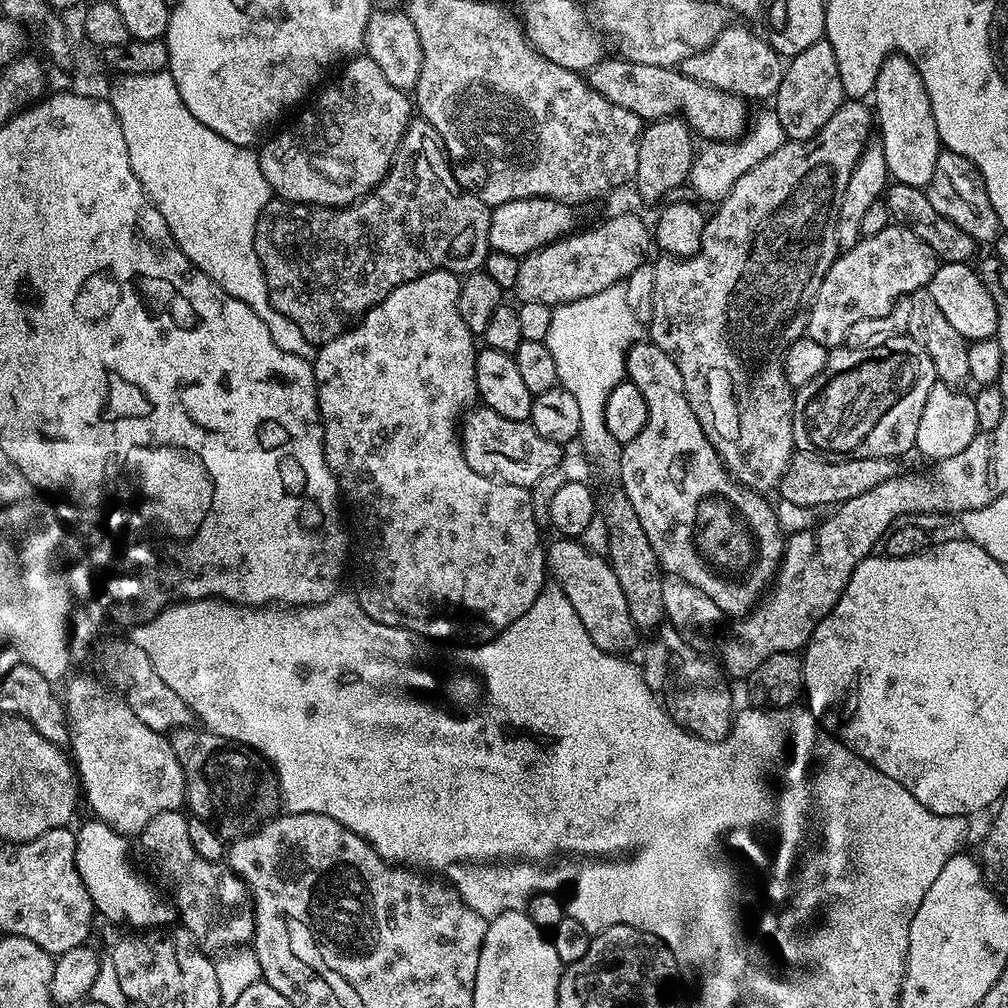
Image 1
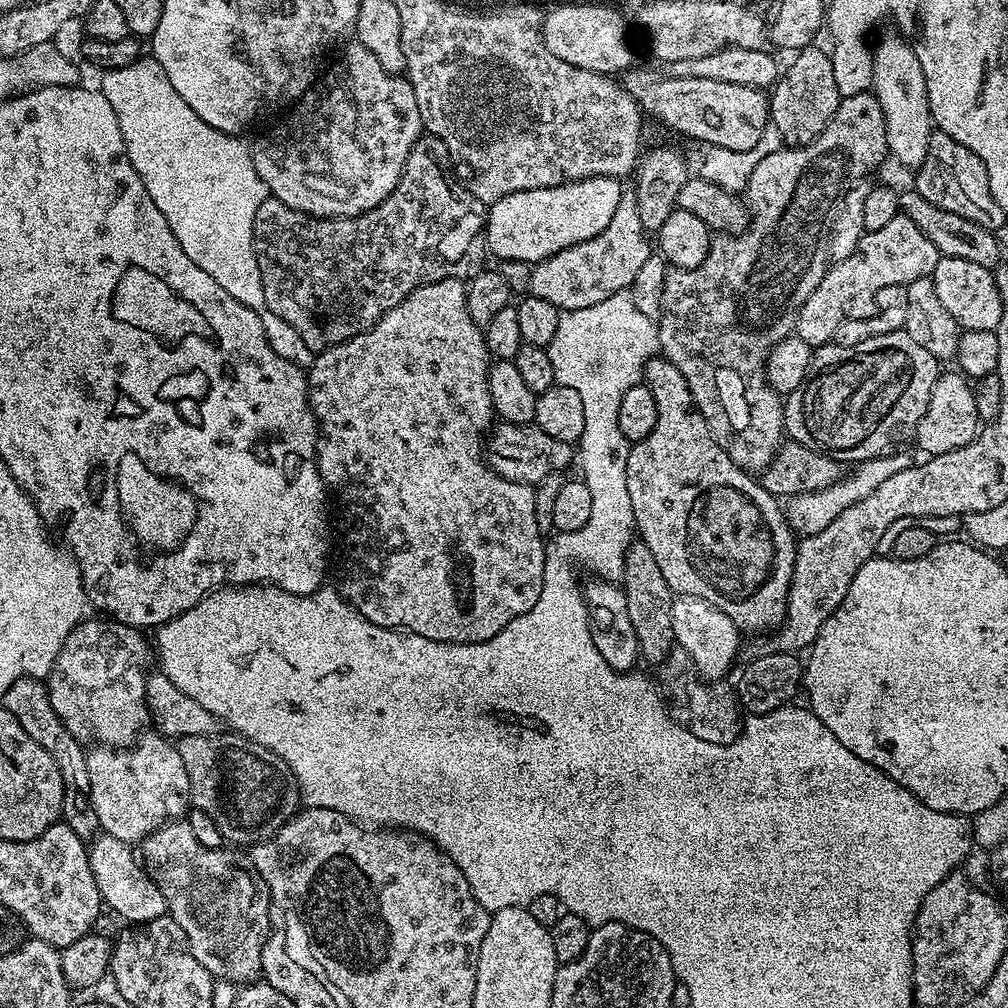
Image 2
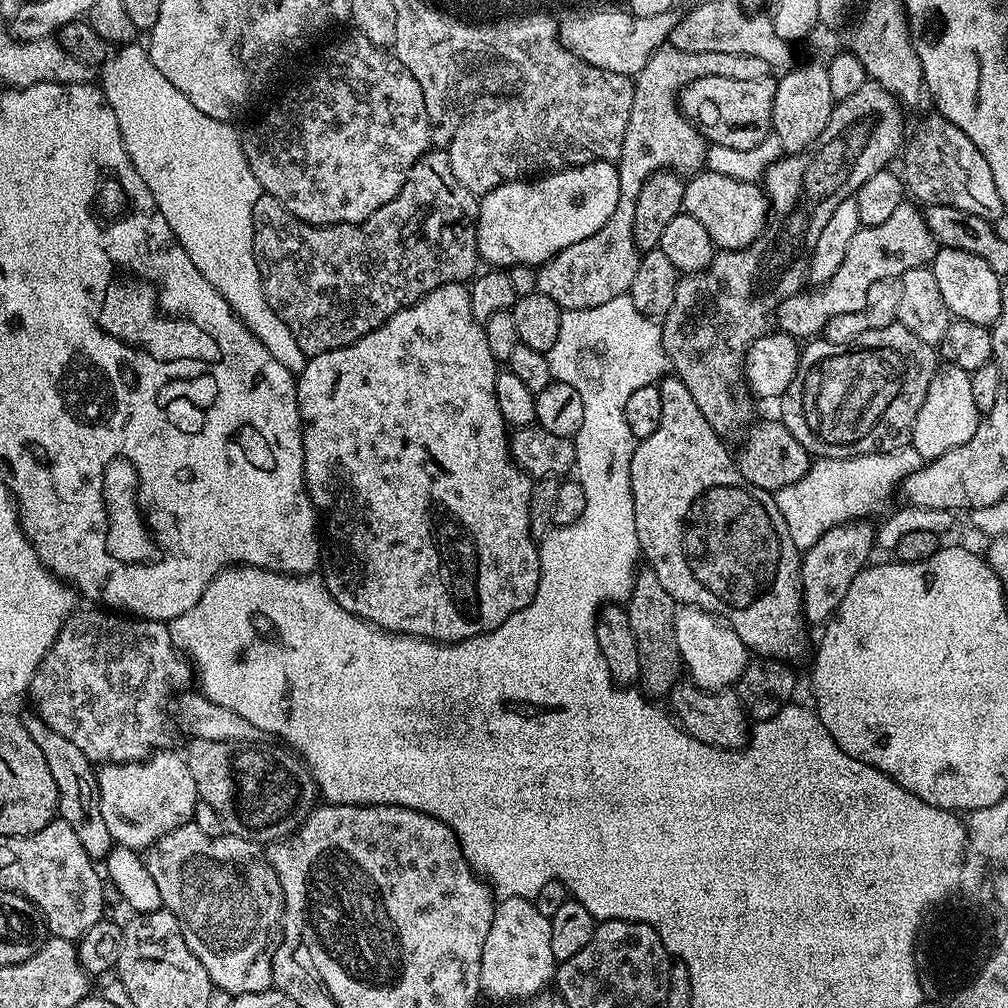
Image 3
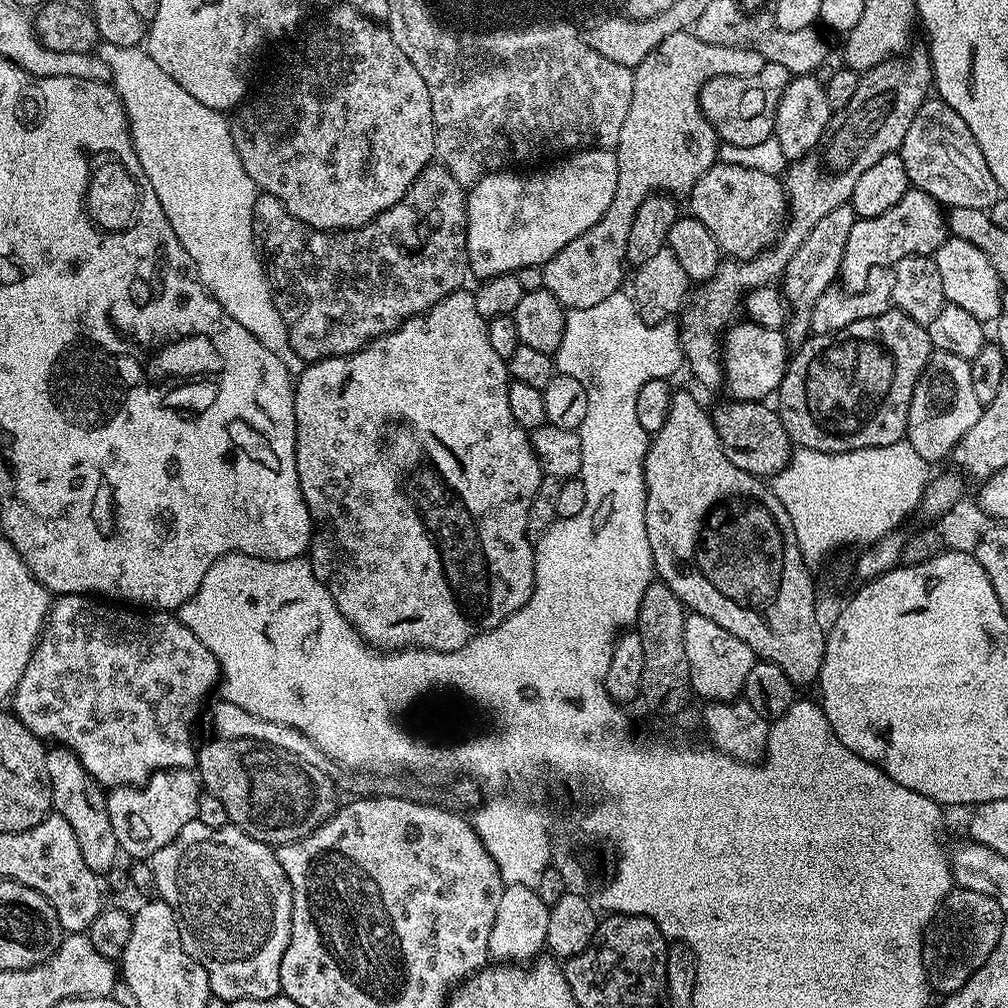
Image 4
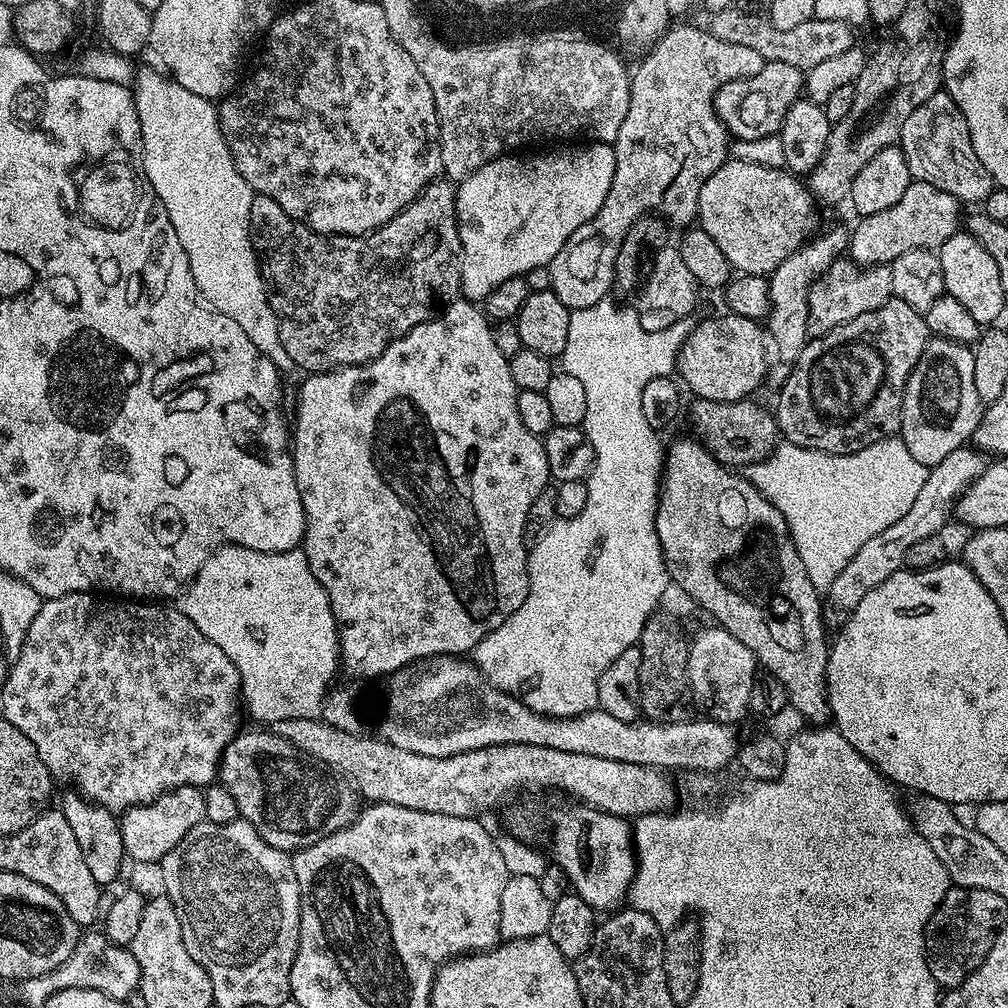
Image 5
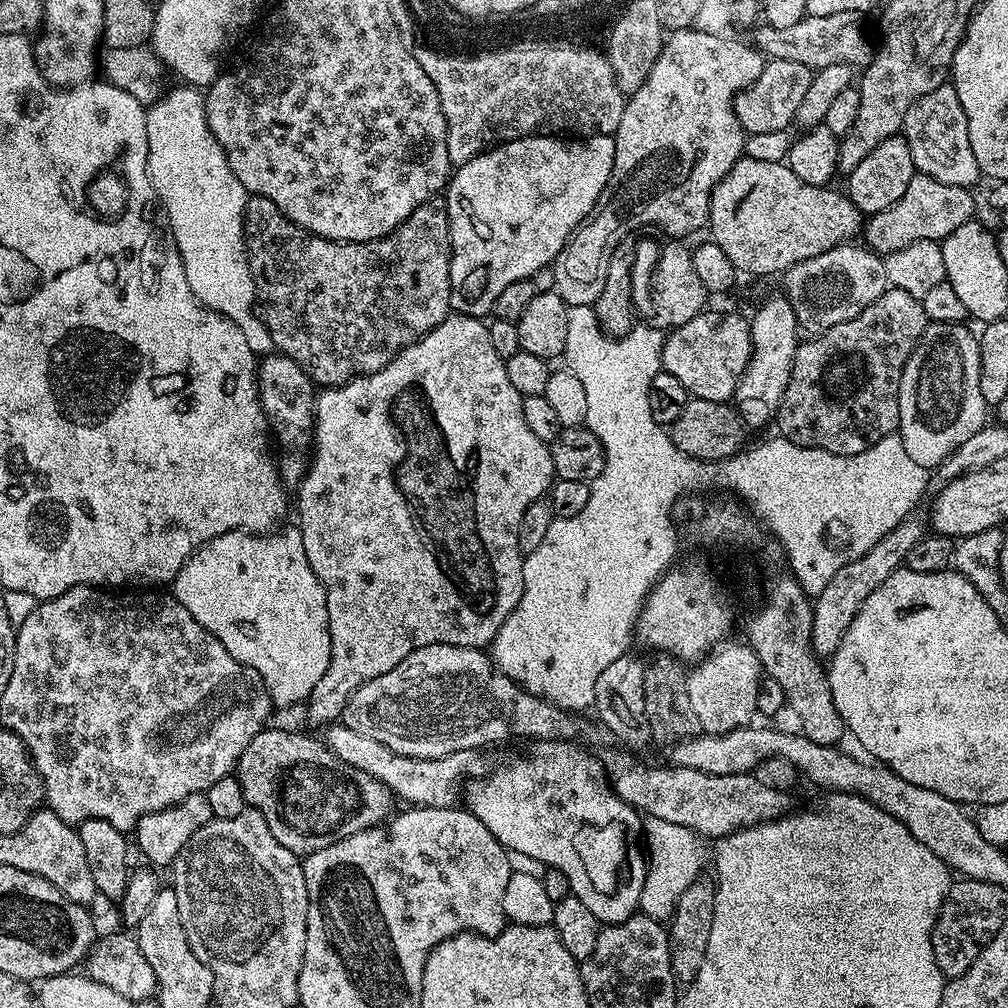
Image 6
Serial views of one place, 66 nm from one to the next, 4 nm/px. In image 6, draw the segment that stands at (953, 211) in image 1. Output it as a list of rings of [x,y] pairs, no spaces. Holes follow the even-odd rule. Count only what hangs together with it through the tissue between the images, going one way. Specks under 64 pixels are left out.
[[[951,83],[938,86],[938,90],[930,90],[930,94],[922,94],[922,98],[906,110],[902,135],[910,146],[910,158],[919,175],[938,178],[938,182],[966,189],[982,180],[978,158],[974,158],[974,150],[970,146],[966,110],[962,110],[962,102],[958,102],[958,94]]]

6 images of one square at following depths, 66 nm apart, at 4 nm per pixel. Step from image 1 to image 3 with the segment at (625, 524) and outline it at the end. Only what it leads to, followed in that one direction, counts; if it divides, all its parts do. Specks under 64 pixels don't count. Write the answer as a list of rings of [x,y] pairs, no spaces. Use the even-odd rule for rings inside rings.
[[[642,568],[637,571],[635,584],[626,601],[626,611],[639,654],[639,685],[641,691],[650,698],[667,697],[677,685],[682,661],[678,650],[677,634],[674,620],[677,610],[676,601],[663,589],[662,582],[652,569]]]

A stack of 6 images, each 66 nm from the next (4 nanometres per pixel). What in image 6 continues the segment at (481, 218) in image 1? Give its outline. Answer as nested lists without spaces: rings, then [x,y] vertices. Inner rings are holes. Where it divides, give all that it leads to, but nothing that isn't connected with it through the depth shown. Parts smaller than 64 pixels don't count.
[[[249,195],[247,204],[244,210],[244,242],[247,248],[248,265],[252,271],[252,277],[256,283],[256,299],[258,301],[258,315],[261,320],[264,321],[265,326],[270,330],[272,335],[272,342],[277,353],[289,356],[294,362],[298,362],[298,366],[302,366],[302,370],[308,377],[312,379],[313,385],[316,386],[335,386],[337,384],[344,384],[348,380],[353,380],[356,376],[369,376],[371,372],[377,372],[382,370],[403,350],[406,346],[410,346],[415,340],[421,340],[430,330],[434,330],[434,326],[438,326],[441,322],[448,317],[452,312],[452,303],[450,302],[450,258],[452,257],[452,243],[450,242],[450,222],[448,221],[448,210],[443,203],[429,202],[418,206],[418,210],[414,210],[414,214],[410,214],[410,218],[406,222],[402,222],[394,229],[390,234],[386,234],[382,238],[377,240],[371,240],[370,242],[358,242],[357,244],[347,244],[341,240],[327,240],[321,236],[316,236],[312,232],[308,232],[302,226],[298,226],[290,218],[286,218],[282,214],[282,210],[278,210],[278,206],[274,206],[274,202],[270,202],[270,198],[265,196],[253,196]]]

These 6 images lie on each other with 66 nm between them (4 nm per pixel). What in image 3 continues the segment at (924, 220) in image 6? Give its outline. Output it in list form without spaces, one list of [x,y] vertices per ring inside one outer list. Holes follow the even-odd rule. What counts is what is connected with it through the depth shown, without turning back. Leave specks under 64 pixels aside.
[[[911,203],[897,206],[890,218],[878,226],[862,226],[854,238],[850,238],[850,250],[846,250],[846,258],[842,258],[842,266],[838,266],[834,278],[812,290],[816,292],[804,290],[786,298],[778,309],[779,331],[797,338],[819,337],[830,318],[862,310],[868,304],[868,292],[879,280],[895,280],[906,274],[906,270],[931,265],[938,245],[926,226],[923,211]]]

